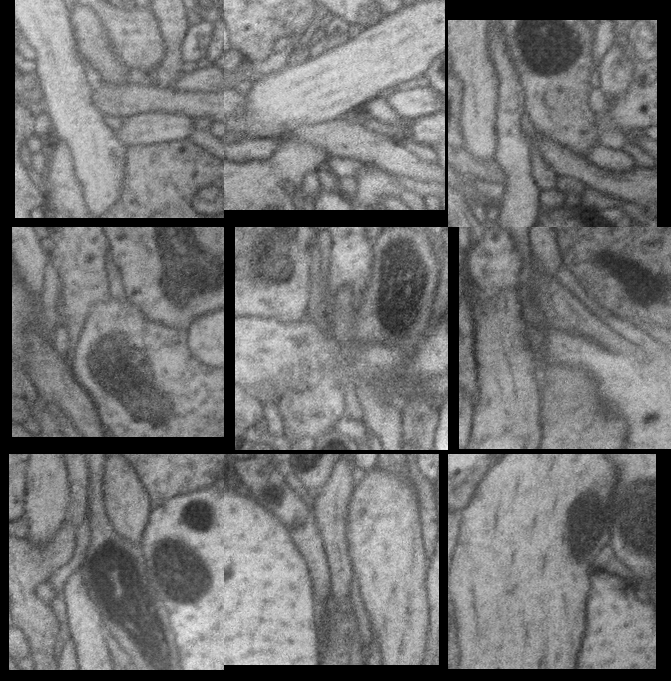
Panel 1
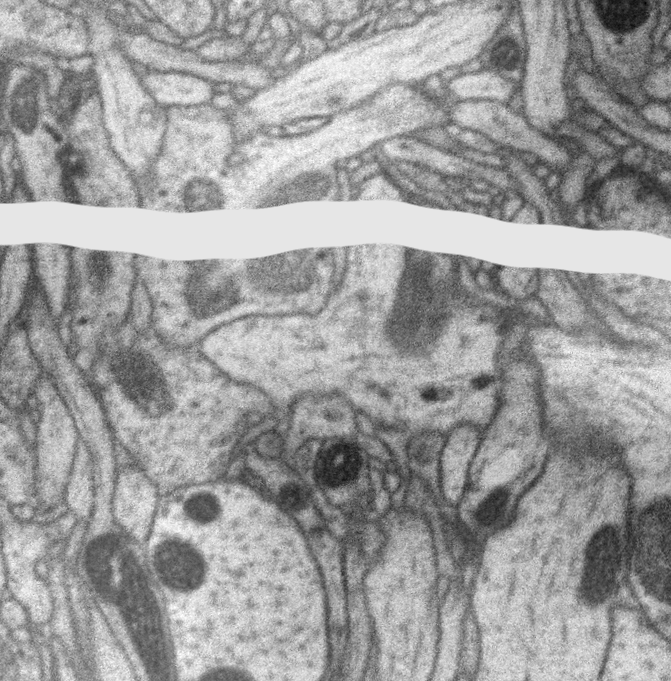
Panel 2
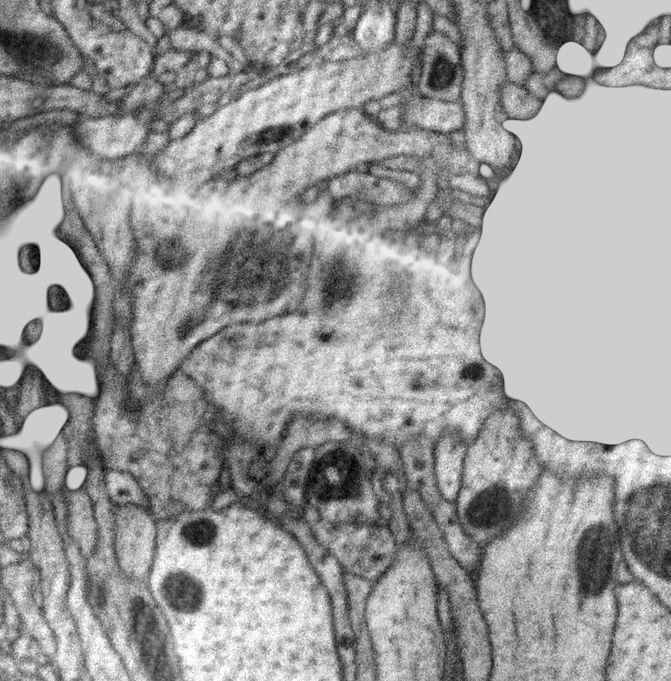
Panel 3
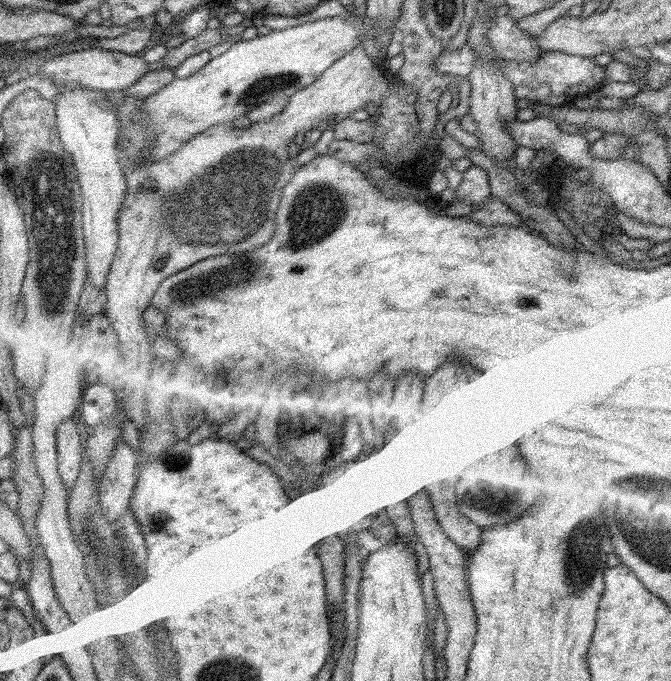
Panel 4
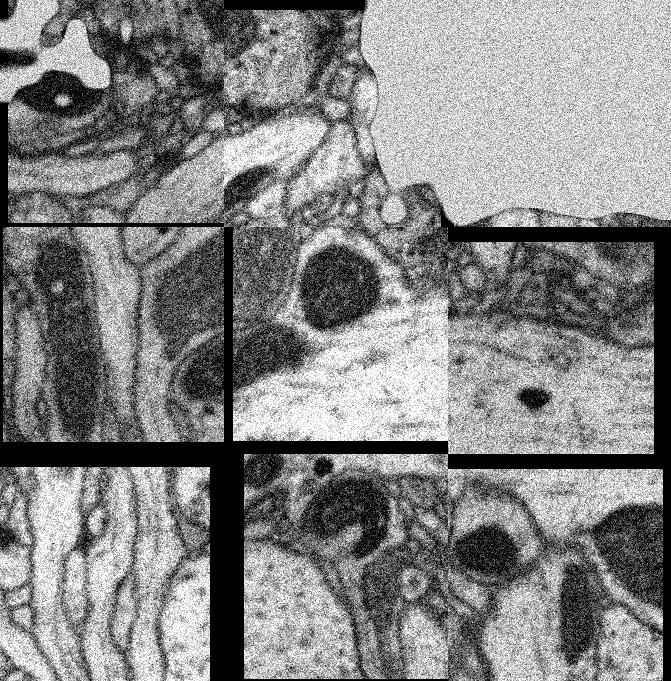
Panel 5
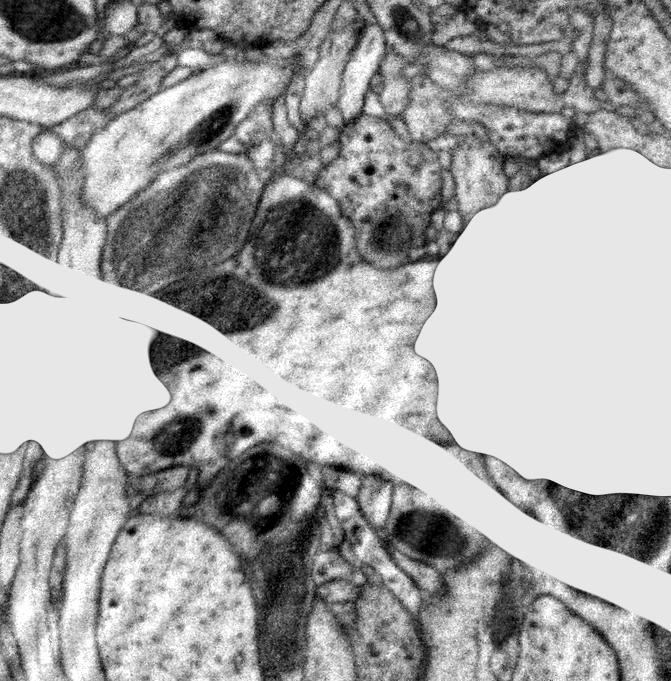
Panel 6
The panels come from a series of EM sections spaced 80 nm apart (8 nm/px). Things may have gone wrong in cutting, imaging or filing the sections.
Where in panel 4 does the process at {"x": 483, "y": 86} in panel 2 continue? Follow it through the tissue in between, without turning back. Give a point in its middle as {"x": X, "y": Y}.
{"x": 460, "y": 61}

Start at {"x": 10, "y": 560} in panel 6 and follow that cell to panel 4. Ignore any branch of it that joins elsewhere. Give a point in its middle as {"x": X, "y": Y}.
{"x": 68, "y": 444}

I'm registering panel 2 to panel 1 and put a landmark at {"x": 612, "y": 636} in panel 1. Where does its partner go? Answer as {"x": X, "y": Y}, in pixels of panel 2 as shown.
{"x": 627, "y": 676}

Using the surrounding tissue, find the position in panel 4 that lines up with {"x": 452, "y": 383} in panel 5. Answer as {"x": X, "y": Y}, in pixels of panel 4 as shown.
{"x": 442, "y": 275}

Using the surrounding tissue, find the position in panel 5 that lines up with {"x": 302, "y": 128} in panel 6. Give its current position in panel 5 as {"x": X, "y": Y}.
{"x": 318, "y": 192}

